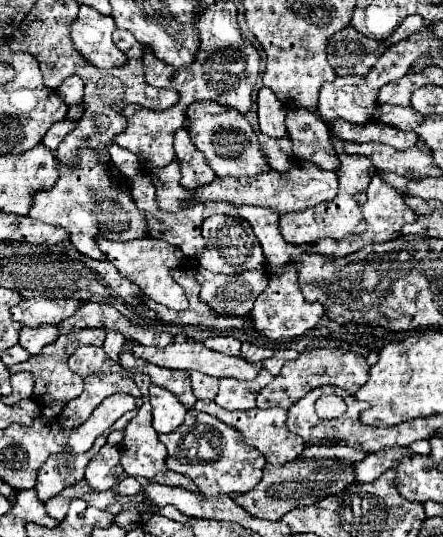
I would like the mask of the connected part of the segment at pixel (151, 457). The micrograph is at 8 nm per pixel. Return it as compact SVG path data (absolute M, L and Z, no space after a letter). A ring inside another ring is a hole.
M141 373L134 374L133 377L137 387L140 389L143 398L143 404L139 408L139 416L133 418L127 428L125 428L125 438L121 442L121 466L123 470L133 476L133 478L145 478L149 482L159 482L159 484L167 484L167 486L179 486L179 488L187 488L191 492L199 492L199 488L183 474L171 472L165 464L167 460L167 450L163 448L163 444L159 442L159 434L155 432L155 428L151 426L151 404L149 404L149 376Z

